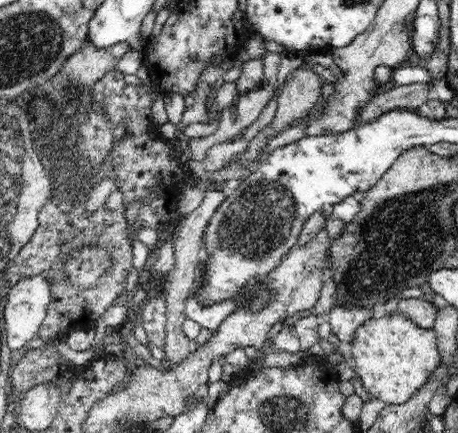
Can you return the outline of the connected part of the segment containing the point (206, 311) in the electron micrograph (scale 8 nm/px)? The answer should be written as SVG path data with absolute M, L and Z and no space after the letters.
M189 298L185 302L185 315L187 318L198 322L201 327L208 328L211 332L215 332L219 325L232 313L235 312L236 302L221 302L215 306L203 307L194 300Z

